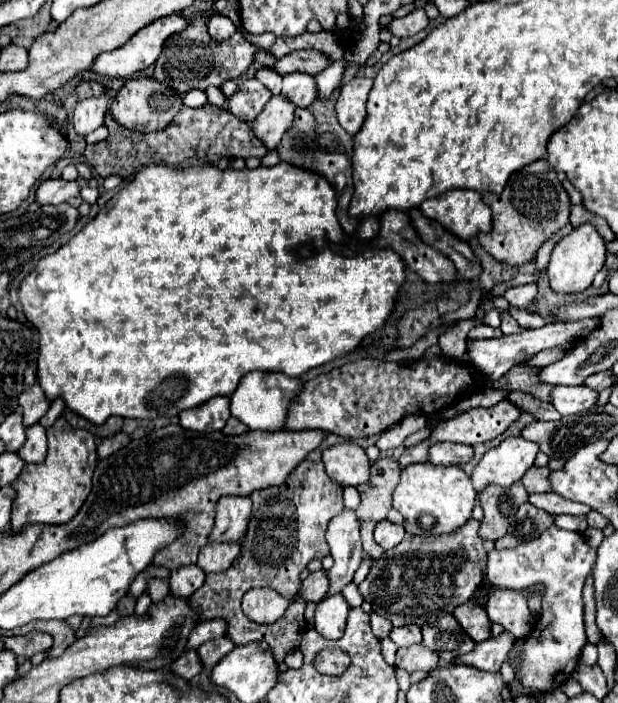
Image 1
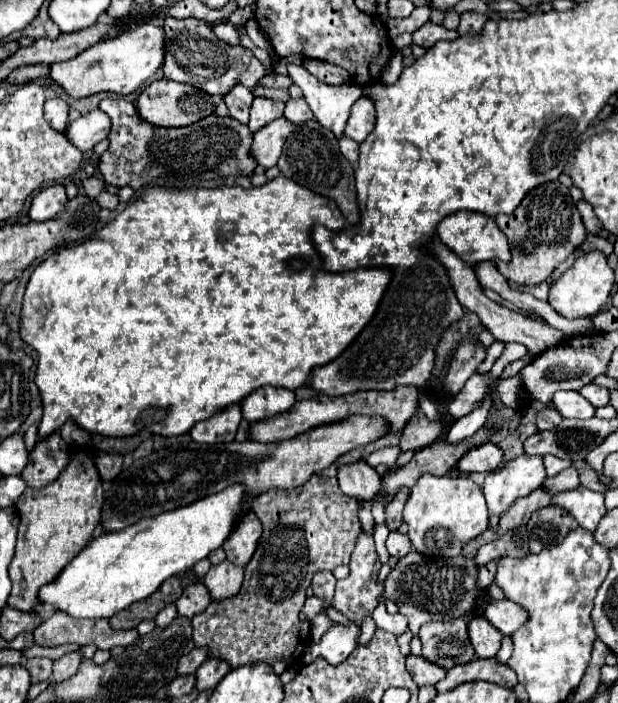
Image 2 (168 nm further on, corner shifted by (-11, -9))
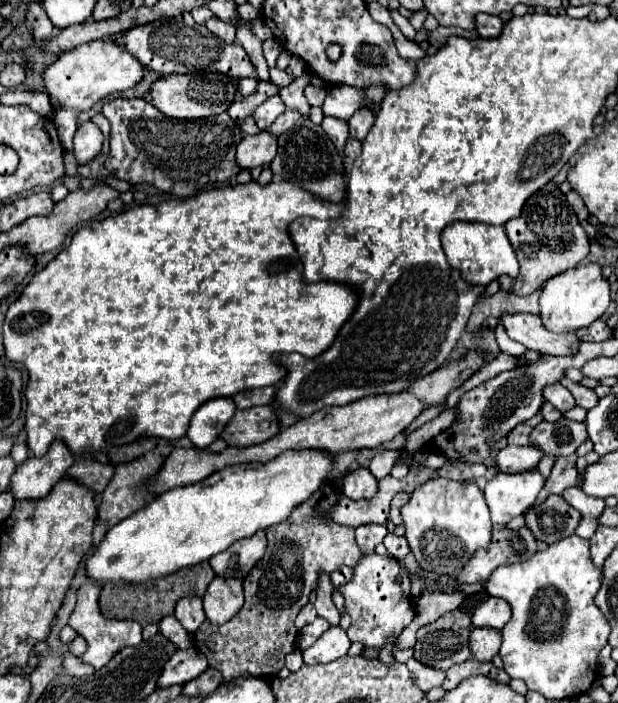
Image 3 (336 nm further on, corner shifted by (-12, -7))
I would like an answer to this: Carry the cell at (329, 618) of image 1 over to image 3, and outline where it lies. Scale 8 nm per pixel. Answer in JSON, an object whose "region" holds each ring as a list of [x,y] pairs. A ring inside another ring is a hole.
{"region":[[[340,626],[328,628],[314,646],[304,650],[304,664],[328,664],[348,654],[350,640]]]}

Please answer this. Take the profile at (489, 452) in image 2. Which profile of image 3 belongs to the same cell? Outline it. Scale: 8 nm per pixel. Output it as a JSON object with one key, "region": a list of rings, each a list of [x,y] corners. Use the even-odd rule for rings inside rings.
{"region":[[[506,446],[498,450],[496,464],[500,472],[526,472],[538,466],[544,454],[532,446]]]}

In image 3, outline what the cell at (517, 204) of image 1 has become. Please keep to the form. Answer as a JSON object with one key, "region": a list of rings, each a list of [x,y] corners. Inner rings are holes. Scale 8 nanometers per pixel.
{"region":[[[548,182],[536,194],[528,198],[522,208],[522,214],[516,220],[504,224],[504,232],[512,242],[516,258],[520,262],[520,274],[516,278],[500,276],[500,288],[506,292],[514,292],[518,296],[528,296],[534,290],[542,288],[552,276],[576,268],[588,256],[588,236],[582,230],[572,206],[566,196],[554,182]]]}

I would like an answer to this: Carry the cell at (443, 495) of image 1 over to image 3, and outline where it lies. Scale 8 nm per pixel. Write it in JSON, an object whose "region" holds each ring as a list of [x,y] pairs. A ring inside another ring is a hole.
{"region":[[[432,478],[418,486],[408,504],[402,508],[406,540],[416,562],[426,572],[456,576],[478,548],[490,544],[492,522],[482,490],[476,482],[454,482],[448,478]]]}

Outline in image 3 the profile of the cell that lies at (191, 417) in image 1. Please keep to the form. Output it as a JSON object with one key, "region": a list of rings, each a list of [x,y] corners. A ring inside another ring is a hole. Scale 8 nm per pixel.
{"region":[[[214,398],[202,404],[188,428],[188,438],[196,448],[206,448],[220,438],[228,422],[236,414],[236,404],[232,398]]]}

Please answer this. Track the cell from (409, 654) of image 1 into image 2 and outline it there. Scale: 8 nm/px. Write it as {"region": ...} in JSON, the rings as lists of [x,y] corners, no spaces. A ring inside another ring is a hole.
{"region":[[[407,656],[407,670],[419,686],[435,686],[439,680],[445,678],[445,670],[427,662],[423,656]]]}

